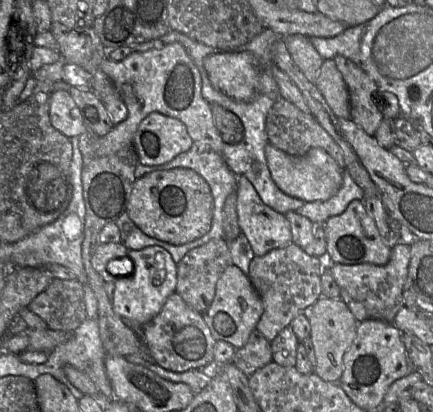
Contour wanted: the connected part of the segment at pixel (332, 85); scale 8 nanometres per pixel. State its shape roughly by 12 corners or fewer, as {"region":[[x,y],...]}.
{"region":[[334,59],[323,62],[316,85],[333,113],[349,119],[347,85]]}

